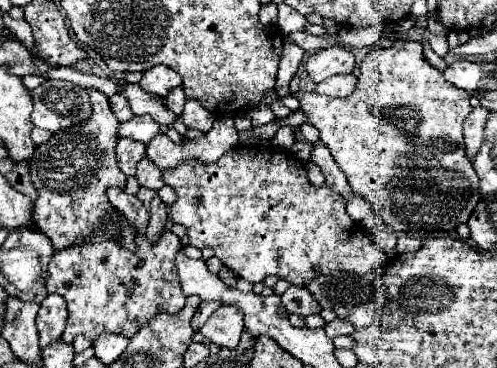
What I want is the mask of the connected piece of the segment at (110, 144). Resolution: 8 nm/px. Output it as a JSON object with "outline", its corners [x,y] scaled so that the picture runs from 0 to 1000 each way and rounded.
{"outline":[[[179,245],[179,261],[187,288],[183,326],[107,364],[91,391],[70,402],[62,429],[62,484],[78,527],[66,560],[66,598],[103,647],[111,679],[151,658],[163,663],[215,582],[227,582],[211,516],[219,505],[252,505],[252,473],[235,457],[231,435],[239,326],[223,304],[207,250]]]}

